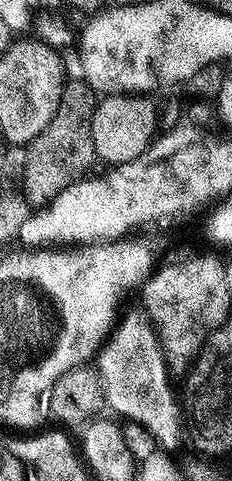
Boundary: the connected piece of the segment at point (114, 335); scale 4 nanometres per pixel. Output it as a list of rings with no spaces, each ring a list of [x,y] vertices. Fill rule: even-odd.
[[[143,309],[128,311],[112,327],[110,334],[103,340],[104,348],[100,351],[100,356],[95,356],[94,369],[100,374],[100,384],[104,387],[104,401],[107,410],[113,416],[119,417],[128,423],[136,423],[152,435],[156,440],[157,448],[165,452],[172,453],[182,439],[182,407],[172,396],[172,387],[168,384],[170,372],[167,363],[164,361],[164,350],[160,347],[160,338],[156,335],[156,326],[152,323],[148,312]]]

